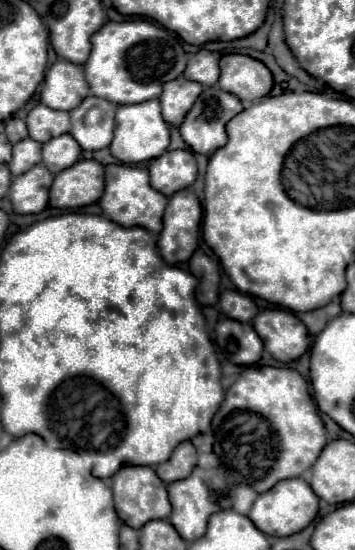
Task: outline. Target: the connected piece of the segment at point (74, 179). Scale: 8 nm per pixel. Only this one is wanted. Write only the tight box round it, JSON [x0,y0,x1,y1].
[49,160,105,208]

